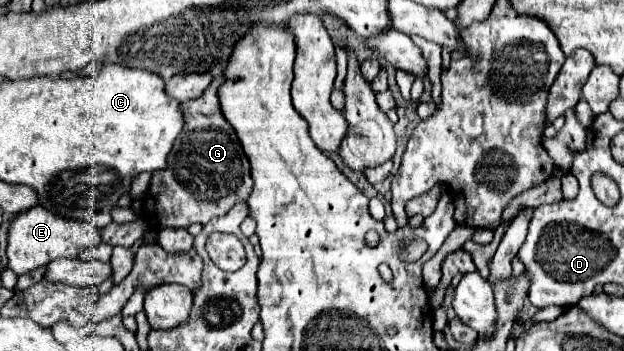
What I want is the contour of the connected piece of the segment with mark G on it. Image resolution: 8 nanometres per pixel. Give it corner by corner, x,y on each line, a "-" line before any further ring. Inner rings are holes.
217,76
209,88
195,100
183,102
181,112
185,126
167,158
167,168
153,172
145,220
153,230
189,228
191,224
207,224
215,216
225,216
237,202
245,202
253,188
251,166
219,106
219,88
225,76

